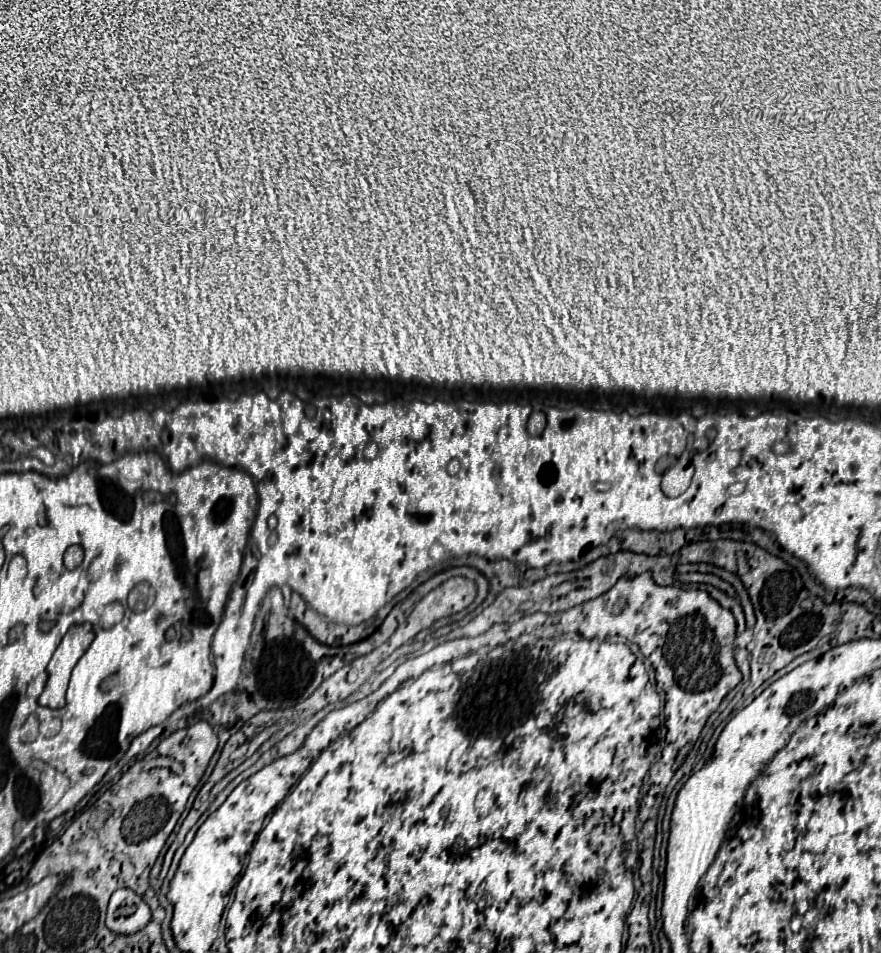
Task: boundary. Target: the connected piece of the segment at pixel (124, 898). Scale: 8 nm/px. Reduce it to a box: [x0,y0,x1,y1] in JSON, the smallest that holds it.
[106,888,152,936]

